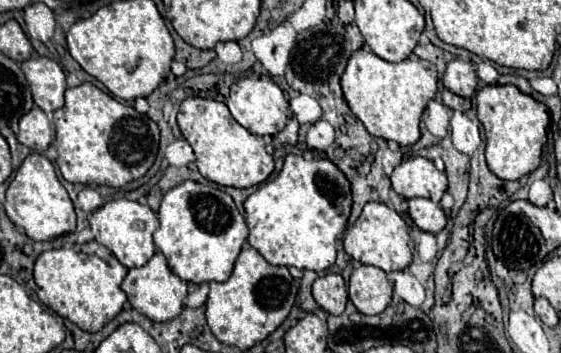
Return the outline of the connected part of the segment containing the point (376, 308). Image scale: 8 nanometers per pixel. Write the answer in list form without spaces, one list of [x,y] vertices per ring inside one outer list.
[[[360,266],[348,282],[348,296],[360,314],[380,314],[392,300],[392,284],[376,266]]]

